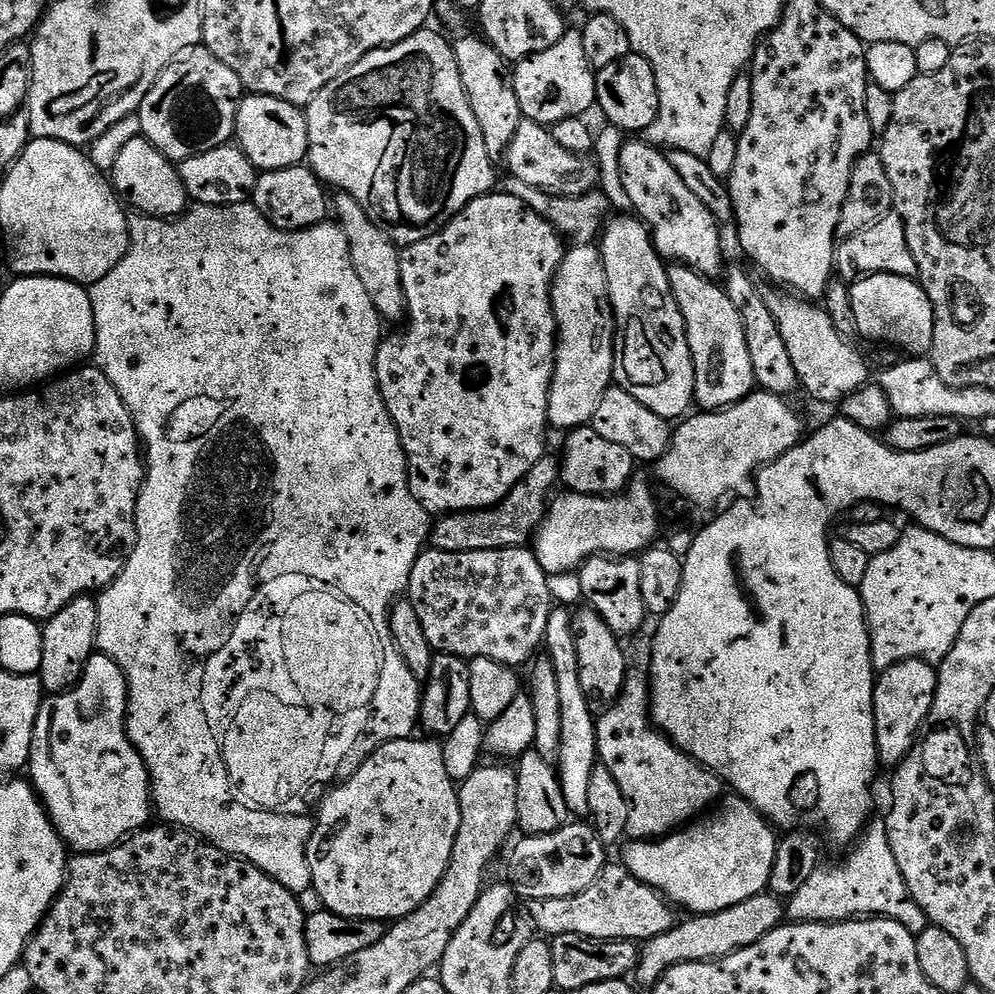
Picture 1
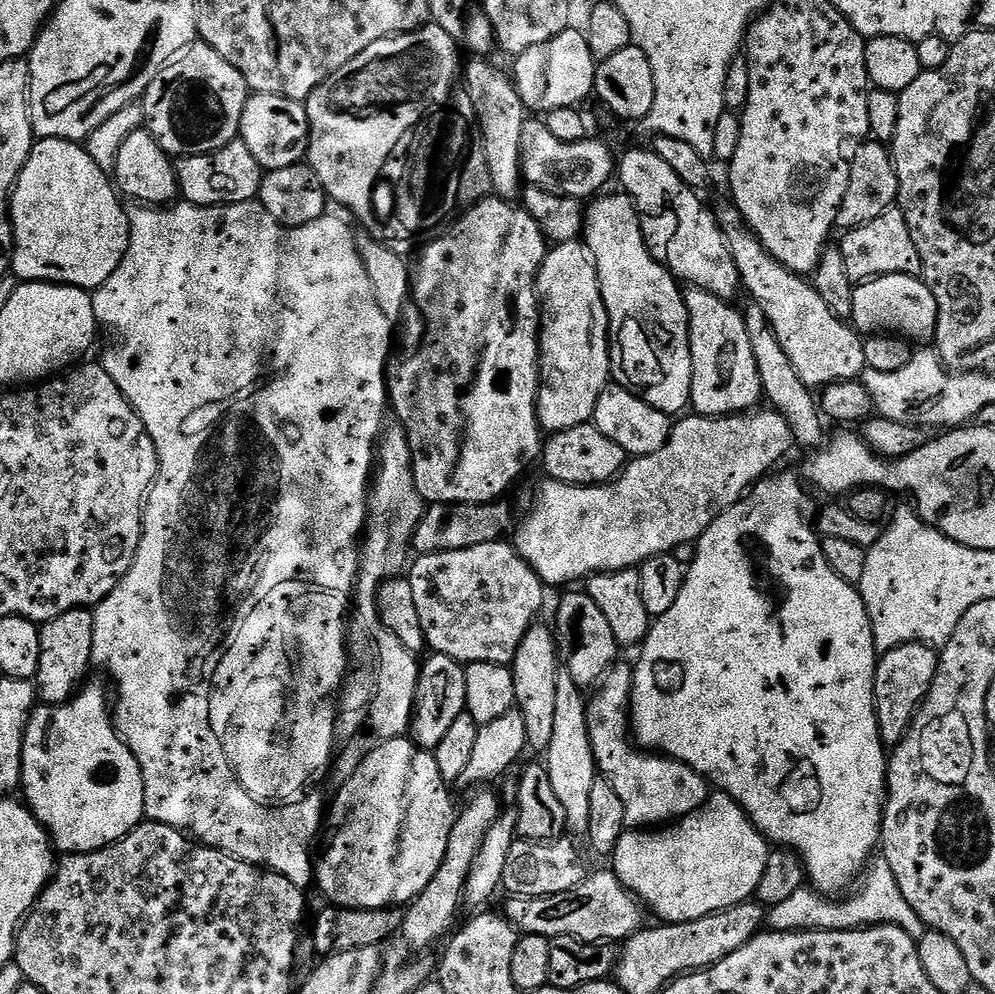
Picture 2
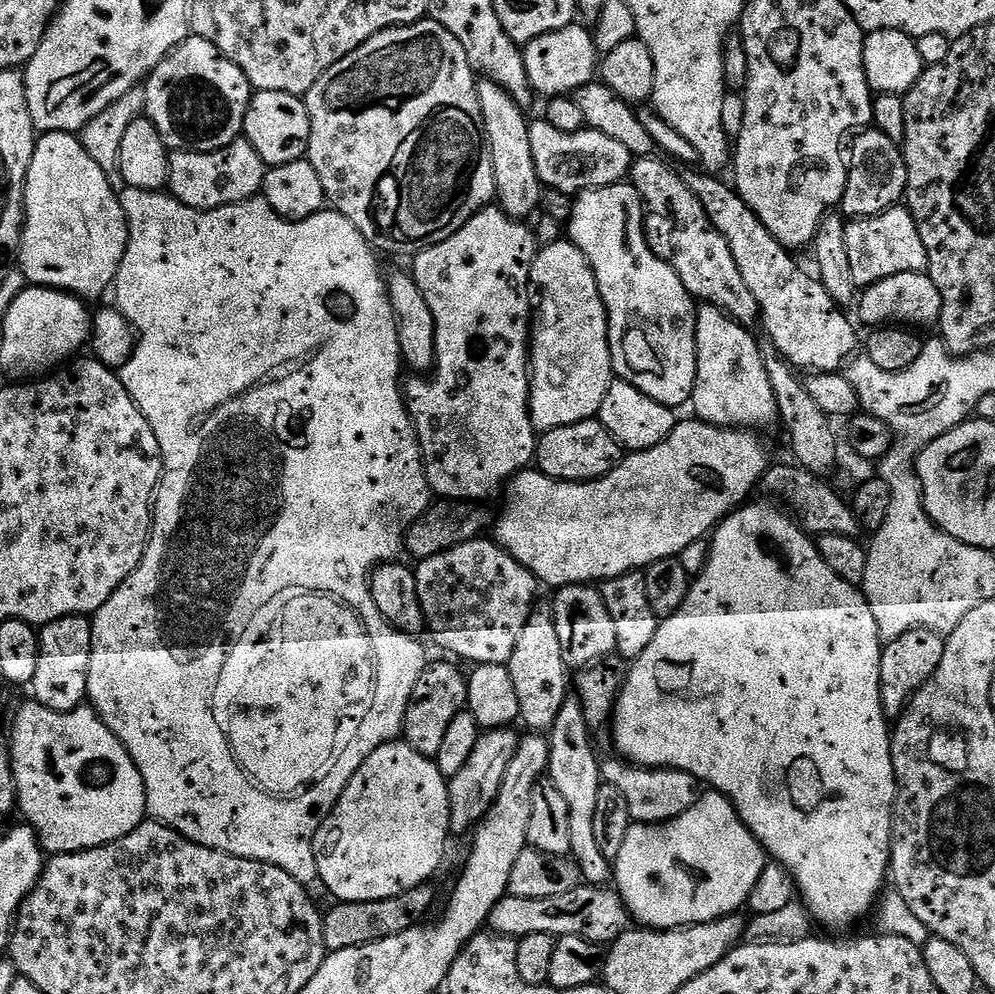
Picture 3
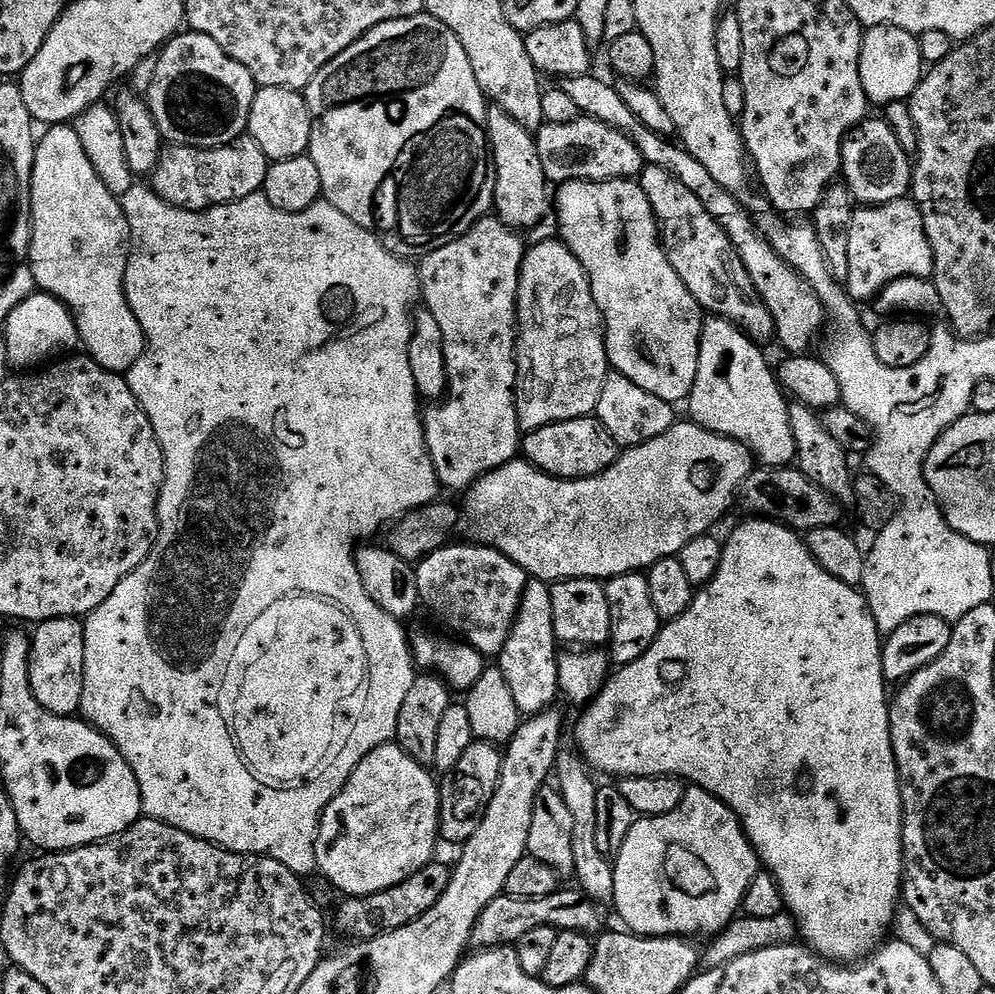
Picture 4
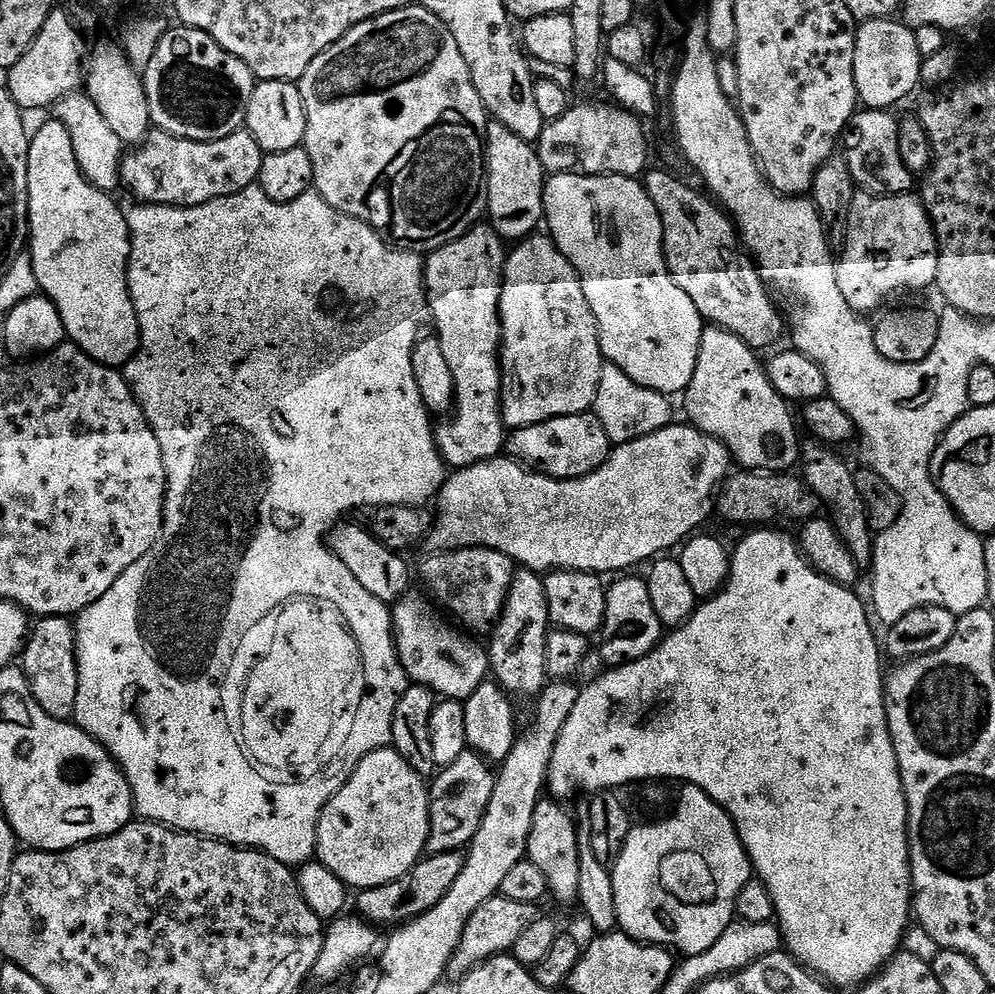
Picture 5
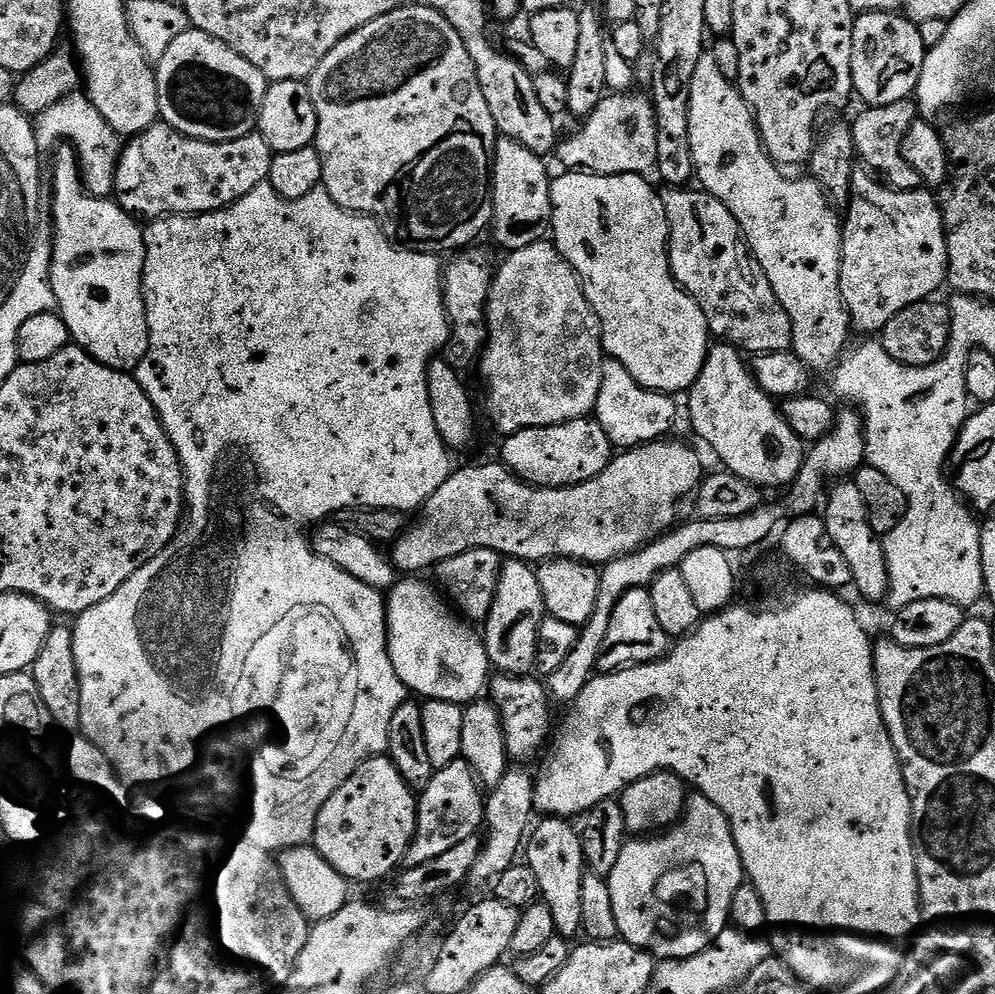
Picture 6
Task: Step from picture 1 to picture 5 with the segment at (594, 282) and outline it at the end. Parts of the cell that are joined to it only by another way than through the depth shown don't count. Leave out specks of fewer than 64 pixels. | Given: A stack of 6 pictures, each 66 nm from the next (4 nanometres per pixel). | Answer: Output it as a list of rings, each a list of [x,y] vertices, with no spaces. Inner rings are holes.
[[[533,234],[507,253],[504,290],[500,295],[500,343],[502,349],[502,411],[509,429],[529,428],[559,416],[588,412],[596,403],[598,382],[606,363],[600,349],[600,331],[586,302],[580,275],[547,234]]]

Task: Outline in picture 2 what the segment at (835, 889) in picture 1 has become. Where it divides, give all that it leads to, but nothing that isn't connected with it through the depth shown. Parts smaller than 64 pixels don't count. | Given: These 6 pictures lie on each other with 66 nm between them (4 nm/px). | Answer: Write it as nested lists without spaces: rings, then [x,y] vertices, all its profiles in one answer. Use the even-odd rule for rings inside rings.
[[[883,858],[877,859],[863,873],[862,883],[847,898],[829,898],[825,893],[817,892],[811,886],[805,886],[795,892],[786,902],[778,902],[778,906],[768,908],[766,924],[773,932],[858,930],[872,928],[876,924],[889,924],[906,930],[906,934],[910,934],[910,938],[914,938],[917,942],[924,937],[926,931],[922,918],[914,914],[910,902],[906,902],[902,890],[898,890],[898,878],[894,878],[894,870]]]

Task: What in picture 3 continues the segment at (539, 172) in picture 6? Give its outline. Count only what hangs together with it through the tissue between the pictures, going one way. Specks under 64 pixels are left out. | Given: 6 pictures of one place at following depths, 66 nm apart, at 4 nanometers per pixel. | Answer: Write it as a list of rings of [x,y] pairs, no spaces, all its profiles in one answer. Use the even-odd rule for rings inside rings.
[[[481,79],[476,85],[476,93],[480,99],[480,109],[484,119],[484,138],[486,151],[492,160],[494,182],[496,183],[496,200],[498,207],[511,220],[527,221],[541,207],[542,185],[534,170],[534,162],[530,154],[530,120],[525,109],[519,108],[493,80]]]

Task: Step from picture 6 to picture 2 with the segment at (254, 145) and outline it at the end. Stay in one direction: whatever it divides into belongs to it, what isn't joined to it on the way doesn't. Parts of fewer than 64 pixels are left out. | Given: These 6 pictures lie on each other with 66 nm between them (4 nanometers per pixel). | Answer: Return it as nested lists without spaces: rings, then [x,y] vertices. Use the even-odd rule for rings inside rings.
[[[239,138],[222,146],[217,152],[185,156],[175,161],[176,180],[180,184],[179,195],[189,204],[203,208],[219,204],[237,204],[255,200],[260,195],[260,183],[264,181],[265,169],[260,167],[258,158],[250,154],[250,146]]]

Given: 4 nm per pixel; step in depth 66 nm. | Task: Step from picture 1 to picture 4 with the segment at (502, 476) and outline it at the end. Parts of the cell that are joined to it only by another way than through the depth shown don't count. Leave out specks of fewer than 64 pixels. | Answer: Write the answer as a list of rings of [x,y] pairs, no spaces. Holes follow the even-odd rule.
[[[489,214],[483,220],[479,220],[470,230],[466,230],[466,234],[462,234],[454,242],[450,242],[438,250],[427,253],[421,259],[424,261],[418,264],[423,303],[428,303],[425,304],[427,311],[432,312],[434,318],[438,318],[438,326],[442,330],[442,346],[446,354],[446,374],[448,375],[448,391],[446,395],[439,403],[429,403],[422,412],[426,446],[430,454],[430,462],[434,462],[434,470],[438,474],[441,485],[445,489],[453,488],[456,492],[461,491],[460,493],[477,484],[483,476],[517,459],[522,452],[522,429],[520,419],[518,418],[518,410],[516,409],[516,333],[518,331],[516,299],[518,298],[518,290],[520,289],[520,271],[522,270],[526,244],[520,241],[520,236],[521,233],[519,231],[507,228],[500,220],[496,219],[495,215]]]

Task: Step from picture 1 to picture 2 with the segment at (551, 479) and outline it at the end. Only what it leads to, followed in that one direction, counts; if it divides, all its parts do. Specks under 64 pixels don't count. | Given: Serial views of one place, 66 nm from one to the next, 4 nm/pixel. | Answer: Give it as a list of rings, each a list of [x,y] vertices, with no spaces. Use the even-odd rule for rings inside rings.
[[[507,499],[491,500],[489,504],[434,504],[425,511],[412,535],[412,548],[419,555],[435,552],[466,550],[470,546],[482,546],[486,542],[503,541],[504,536],[518,524],[518,515],[507,504]]]

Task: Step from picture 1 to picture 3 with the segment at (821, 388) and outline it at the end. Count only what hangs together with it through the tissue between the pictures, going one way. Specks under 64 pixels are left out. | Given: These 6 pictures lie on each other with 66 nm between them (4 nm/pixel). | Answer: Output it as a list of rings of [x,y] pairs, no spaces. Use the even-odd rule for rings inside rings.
[[[687,169],[683,173],[684,181],[690,186],[694,198],[702,202],[702,210],[706,210],[714,230],[718,230],[718,234],[726,238],[726,246],[730,246],[730,254],[734,254],[734,262],[738,265],[746,287],[750,289],[750,294],[754,294],[754,302],[758,302],[760,307],[759,323],[764,324],[764,332],[768,335],[765,337],[792,363],[792,367],[801,373],[840,372],[858,352],[855,326],[843,316],[845,313],[837,307],[834,298],[826,292],[819,279],[812,272],[810,274],[806,269],[800,268],[799,262],[792,257],[795,255],[789,249],[783,248],[778,238],[774,238],[774,234],[770,234],[766,226],[762,226],[754,210],[750,210],[750,206],[742,202],[731,183],[723,184],[720,180],[722,178],[713,173],[694,171],[698,170]]]

